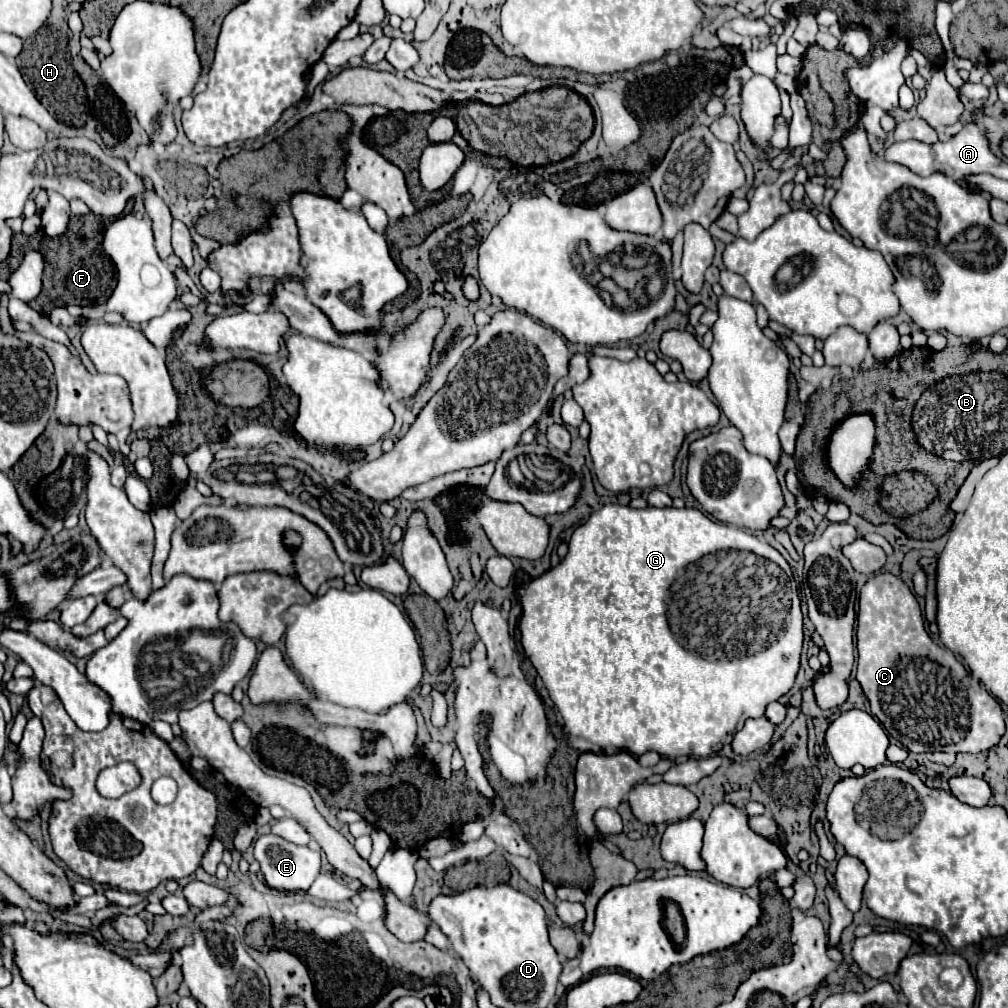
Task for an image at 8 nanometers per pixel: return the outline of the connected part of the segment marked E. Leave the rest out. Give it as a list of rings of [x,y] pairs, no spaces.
[[[272,833],[262,835],[260,839],[256,839],[254,857],[262,865],[262,873],[266,877],[266,883],[272,889],[278,889],[278,891],[306,893],[310,889],[310,885],[314,883],[314,879],[318,877],[318,873],[320,873],[320,853],[314,853],[308,847],[292,845],[292,843],[284,841],[282,837],[276,837]]]

